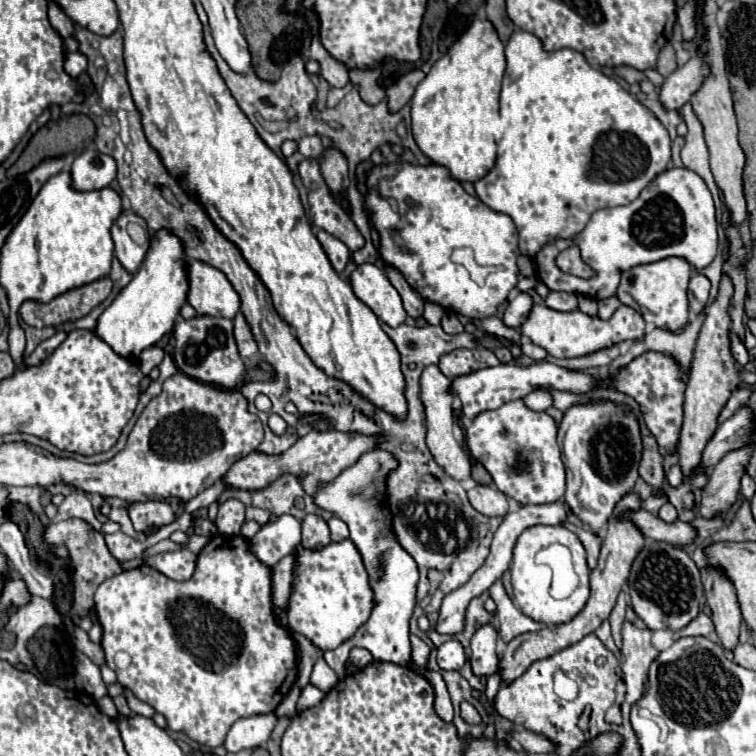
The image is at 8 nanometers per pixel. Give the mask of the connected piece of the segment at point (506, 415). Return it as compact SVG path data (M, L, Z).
M515 400L509 404L503 404L497 410L489 410L479 414L473 420L473 426L465 432L467 448L477 458L487 472L493 476L495 486L509 498L515 498L519 504L551 504L559 502L565 494L565 466L559 456L557 446L557 424L551 416L545 412L533 412L529 410L523 400Z

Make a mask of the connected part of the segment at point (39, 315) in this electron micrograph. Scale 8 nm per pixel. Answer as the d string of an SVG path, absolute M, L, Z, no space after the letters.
M101 278L97 282L67 290L65 294L59 294L51 302L37 302L37 300L25 300L19 308L21 318L25 324L35 328L45 326L59 326L67 320L79 320L87 316L97 304L101 304L111 292L111 280Z

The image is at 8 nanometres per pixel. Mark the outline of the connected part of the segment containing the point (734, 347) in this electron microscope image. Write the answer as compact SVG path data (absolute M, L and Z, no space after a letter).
M731 334L731 352L733 352L733 356L741 368L749 362L748 350L735 334Z

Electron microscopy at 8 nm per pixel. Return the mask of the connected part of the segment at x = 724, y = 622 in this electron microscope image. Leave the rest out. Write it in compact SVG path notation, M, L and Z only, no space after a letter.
M707 566L705 570L707 570L707 574L703 576L705 596L713 612L711 618L715 622L717 636L723 648L733 650L739 642L739 624L743 620L739 602L737 602L737 594L735 594L735 586L723 574L723 570L713 568L713 566Z

